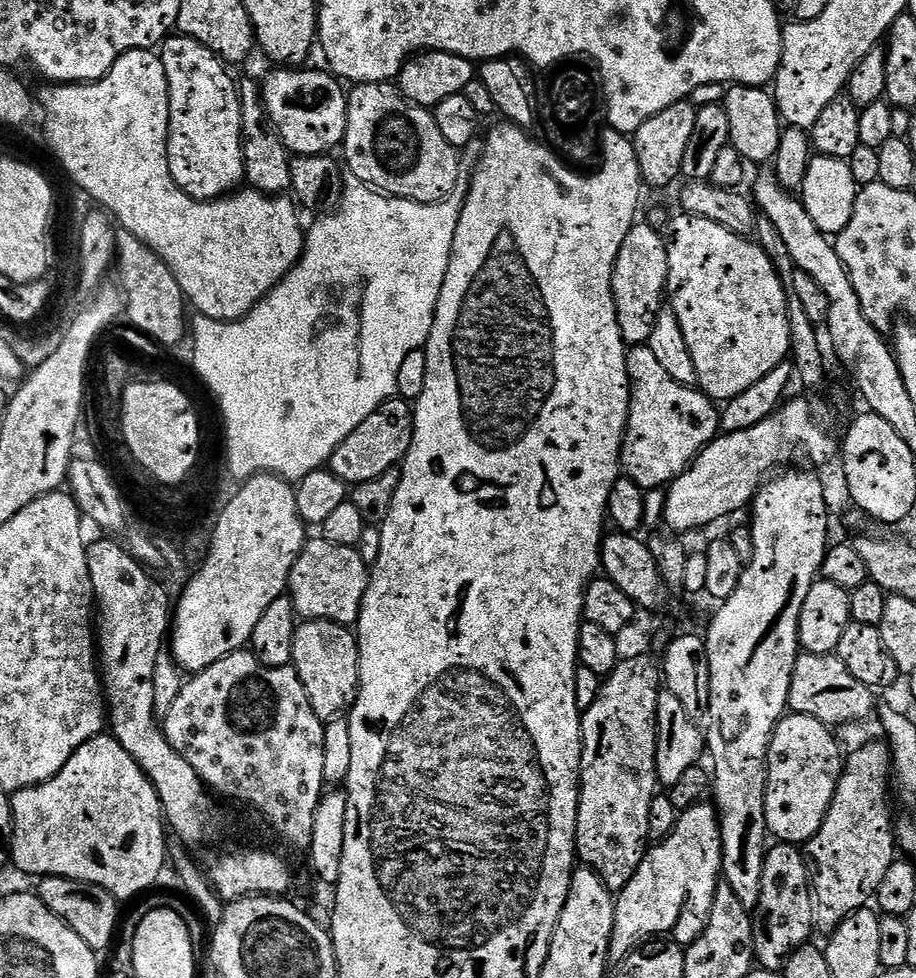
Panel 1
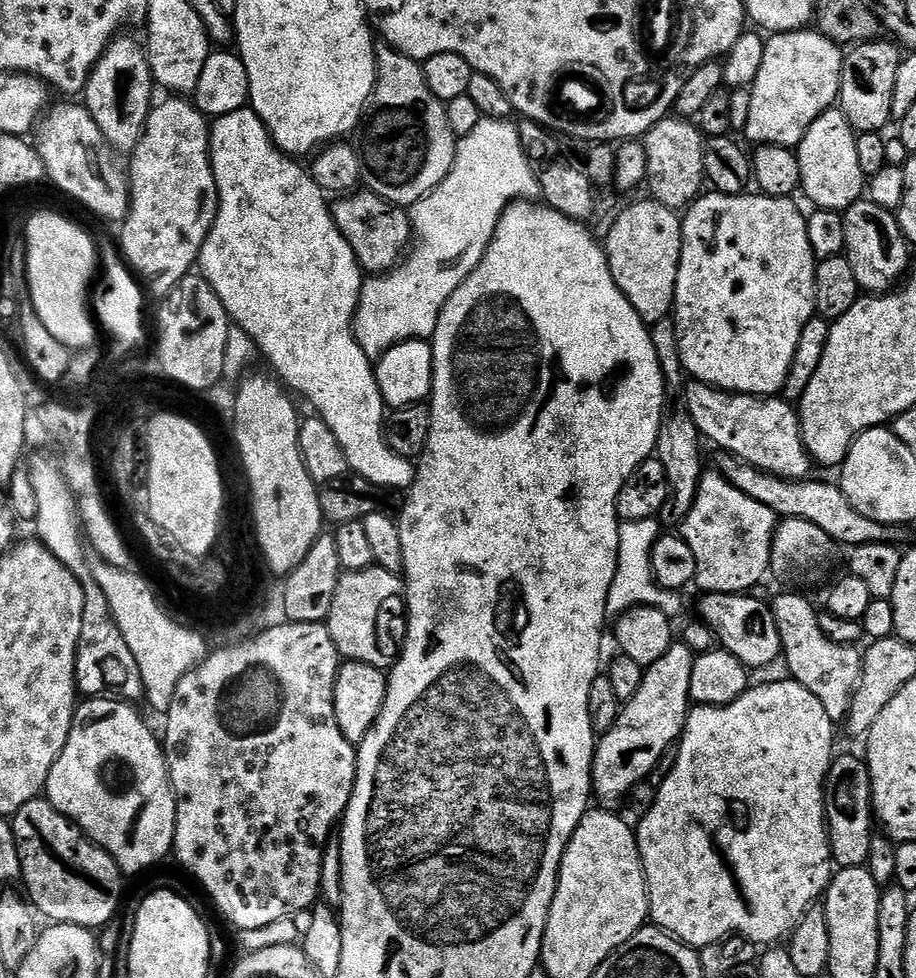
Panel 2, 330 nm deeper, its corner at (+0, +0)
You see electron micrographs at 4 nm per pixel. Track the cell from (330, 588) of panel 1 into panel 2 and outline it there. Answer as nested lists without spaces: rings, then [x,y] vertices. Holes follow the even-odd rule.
[[[377,566],[367,568],[365,572],[344,572],[338,590],[334,590],[326,627],[344,660],[357,660],[391,670],[400,659],[404,638],[408,635],[405,581]]]

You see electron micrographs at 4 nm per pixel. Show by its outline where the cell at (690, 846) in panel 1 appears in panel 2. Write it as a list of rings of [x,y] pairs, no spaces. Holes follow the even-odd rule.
[[[783,678],[777,684],[764,684],[761,688],[756,686],[749,687],[747,692],[740,695],[739,700],[732,704],[728,704],[725,708],[706,708],[703,706],[696,706],[689,711],[688,724],[684,728],[684,735],[679,741],[678,749],[675,753],[676,764],[669,772],[663,777],[664,785],[661,783],[656,789],[656,801],[650,810],[650,814],[646,814],[635,825],[634,831],[636,833],[636,841],[638,842],[638,850],[640,857],[644,863],[644,877],[648,883],[648,910],[650,913],[650,920],[657,929],[663,930],[670,936],[676,937],[681,940],[683,944],[697,950],[705,950],[713,944],[719,945],[721,942],[729,939],[733,934],[737,937],[751,940],[757,946],[776,946],[781,942],[787,941],[797,926],[800,925],[800,919],[808,913],[809,908],[813,907],[823,897],[824,893],[828,890],[828,883],[832,880],[834,875],[834,861],[832,859],[832,841],[828,838],[828,802],[826,799],[826,789],[828,787],[828,772],[832,768],[832,761],[836,748],[836,732],[834,729],[834,721],[830,718],[830,714],[826,714],[826,710],[822,706],[822,702],[818,702],[818,698],[814,698],[814,694],[810,694],[810,690],[806,690],[806,686],[802,686],[798,681],[791,678]]]

